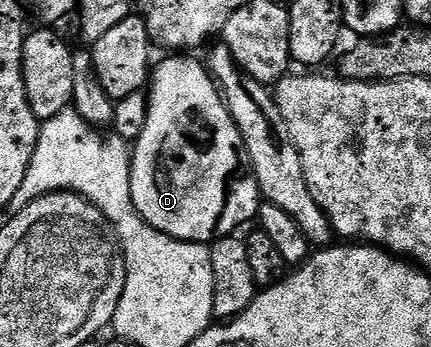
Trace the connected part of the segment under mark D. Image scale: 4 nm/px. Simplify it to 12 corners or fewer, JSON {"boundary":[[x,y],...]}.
{"boundary":[[155,64],[131,148],[154,229],[211,245],[260,186],[211,70]]}

